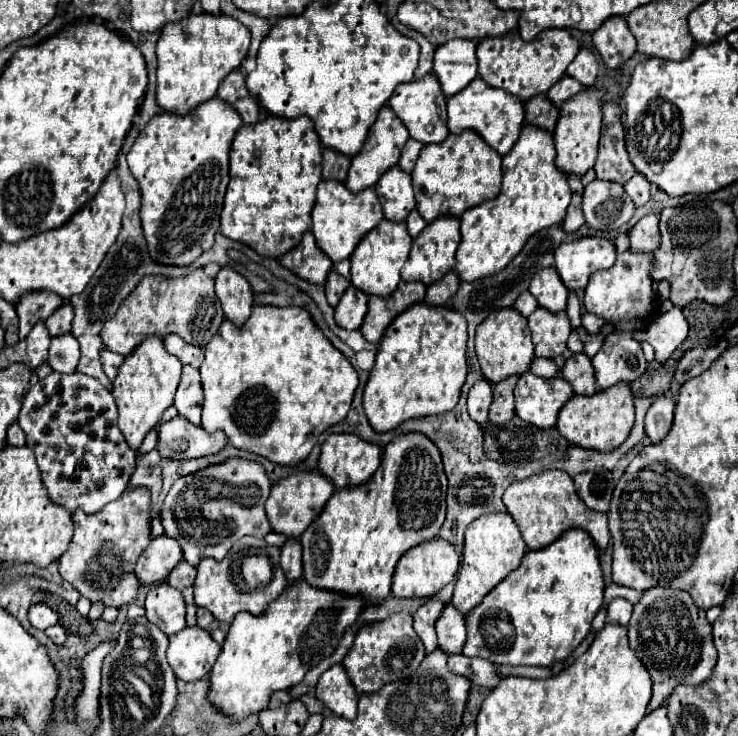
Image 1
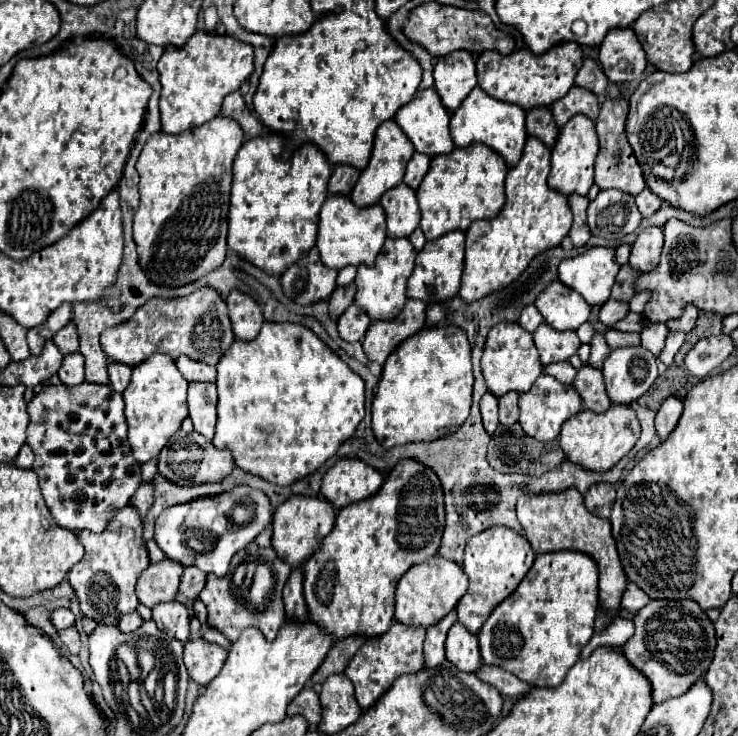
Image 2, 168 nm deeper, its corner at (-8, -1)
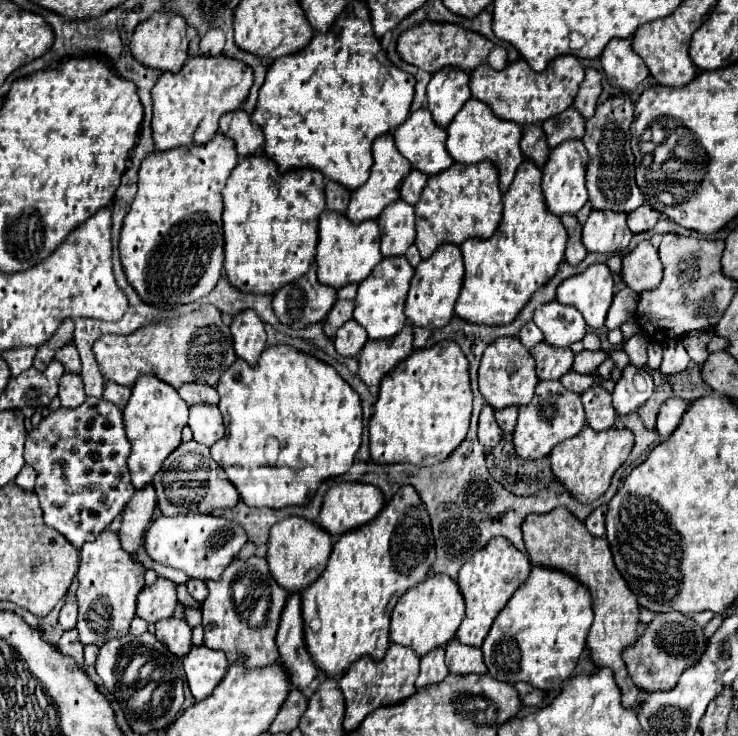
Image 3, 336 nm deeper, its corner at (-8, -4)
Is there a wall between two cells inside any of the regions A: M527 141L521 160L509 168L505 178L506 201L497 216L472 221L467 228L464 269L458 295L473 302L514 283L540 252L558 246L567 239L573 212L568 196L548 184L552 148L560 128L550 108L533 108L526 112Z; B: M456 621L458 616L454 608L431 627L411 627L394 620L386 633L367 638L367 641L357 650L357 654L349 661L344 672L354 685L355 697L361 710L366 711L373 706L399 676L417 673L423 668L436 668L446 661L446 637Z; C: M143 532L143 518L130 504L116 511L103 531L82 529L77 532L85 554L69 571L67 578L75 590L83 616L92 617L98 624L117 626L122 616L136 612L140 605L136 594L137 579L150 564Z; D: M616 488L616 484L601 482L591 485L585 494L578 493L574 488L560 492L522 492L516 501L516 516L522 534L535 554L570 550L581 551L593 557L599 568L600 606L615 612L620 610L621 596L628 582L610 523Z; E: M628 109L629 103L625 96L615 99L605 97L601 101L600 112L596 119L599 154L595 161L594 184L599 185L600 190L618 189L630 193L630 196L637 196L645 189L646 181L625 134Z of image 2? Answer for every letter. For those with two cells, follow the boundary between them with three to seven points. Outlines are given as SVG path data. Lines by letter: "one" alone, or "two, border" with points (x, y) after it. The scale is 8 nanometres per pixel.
A: two, border (528, 136), (534, 135), (540, 138), (551, 148)
B: two, border (426, 628), (422, 645), (425, 667)
C: one
D: two, border (584, 494), (584, 504), (591, 512), (609, 518)
E: one

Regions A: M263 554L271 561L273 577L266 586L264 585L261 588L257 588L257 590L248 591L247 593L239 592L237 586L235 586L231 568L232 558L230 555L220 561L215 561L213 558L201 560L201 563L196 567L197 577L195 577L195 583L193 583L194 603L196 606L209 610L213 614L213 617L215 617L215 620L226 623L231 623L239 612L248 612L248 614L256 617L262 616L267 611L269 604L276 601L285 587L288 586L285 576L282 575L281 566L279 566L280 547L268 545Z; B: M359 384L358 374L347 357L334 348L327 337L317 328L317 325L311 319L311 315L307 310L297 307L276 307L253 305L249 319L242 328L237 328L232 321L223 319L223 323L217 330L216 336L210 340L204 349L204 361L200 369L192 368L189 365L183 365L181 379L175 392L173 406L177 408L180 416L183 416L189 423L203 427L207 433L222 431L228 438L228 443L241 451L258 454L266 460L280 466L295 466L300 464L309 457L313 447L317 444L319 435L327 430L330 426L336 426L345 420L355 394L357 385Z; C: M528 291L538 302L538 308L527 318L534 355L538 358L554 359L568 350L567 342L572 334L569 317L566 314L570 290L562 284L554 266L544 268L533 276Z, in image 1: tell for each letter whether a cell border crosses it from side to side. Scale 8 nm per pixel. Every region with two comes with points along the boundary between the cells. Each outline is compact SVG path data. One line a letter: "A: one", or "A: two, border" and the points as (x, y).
A: one
B: two, border (200, 369), (201, 389), (203, 391), (201, 426)
C: two, border (538, 307), (544, 307), (551, 314), (558, 314), (561, 311), (565, 312)

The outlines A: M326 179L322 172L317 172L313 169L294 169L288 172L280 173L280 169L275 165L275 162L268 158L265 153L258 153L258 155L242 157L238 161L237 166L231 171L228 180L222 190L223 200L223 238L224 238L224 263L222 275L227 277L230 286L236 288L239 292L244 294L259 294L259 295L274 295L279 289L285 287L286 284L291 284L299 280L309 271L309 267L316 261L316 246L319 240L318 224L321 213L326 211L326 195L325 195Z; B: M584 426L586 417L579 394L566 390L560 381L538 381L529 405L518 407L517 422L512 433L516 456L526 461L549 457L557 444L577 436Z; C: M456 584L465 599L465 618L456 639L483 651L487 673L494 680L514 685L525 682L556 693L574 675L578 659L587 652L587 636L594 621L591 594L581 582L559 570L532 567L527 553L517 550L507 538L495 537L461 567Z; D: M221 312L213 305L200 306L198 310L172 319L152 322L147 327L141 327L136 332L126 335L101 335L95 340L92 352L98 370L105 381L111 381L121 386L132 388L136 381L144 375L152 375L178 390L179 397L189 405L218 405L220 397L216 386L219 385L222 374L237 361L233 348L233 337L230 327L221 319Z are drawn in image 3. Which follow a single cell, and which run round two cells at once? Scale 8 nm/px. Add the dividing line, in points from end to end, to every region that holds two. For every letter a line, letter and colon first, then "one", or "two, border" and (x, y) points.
A: one
B: one
C: two, border (532, 567), (528, 576), (514, 590), (492, 621), (480, 647)
D: two, border (215, 388), (206, 383), (187, 382), (183, 383), (178, 389)

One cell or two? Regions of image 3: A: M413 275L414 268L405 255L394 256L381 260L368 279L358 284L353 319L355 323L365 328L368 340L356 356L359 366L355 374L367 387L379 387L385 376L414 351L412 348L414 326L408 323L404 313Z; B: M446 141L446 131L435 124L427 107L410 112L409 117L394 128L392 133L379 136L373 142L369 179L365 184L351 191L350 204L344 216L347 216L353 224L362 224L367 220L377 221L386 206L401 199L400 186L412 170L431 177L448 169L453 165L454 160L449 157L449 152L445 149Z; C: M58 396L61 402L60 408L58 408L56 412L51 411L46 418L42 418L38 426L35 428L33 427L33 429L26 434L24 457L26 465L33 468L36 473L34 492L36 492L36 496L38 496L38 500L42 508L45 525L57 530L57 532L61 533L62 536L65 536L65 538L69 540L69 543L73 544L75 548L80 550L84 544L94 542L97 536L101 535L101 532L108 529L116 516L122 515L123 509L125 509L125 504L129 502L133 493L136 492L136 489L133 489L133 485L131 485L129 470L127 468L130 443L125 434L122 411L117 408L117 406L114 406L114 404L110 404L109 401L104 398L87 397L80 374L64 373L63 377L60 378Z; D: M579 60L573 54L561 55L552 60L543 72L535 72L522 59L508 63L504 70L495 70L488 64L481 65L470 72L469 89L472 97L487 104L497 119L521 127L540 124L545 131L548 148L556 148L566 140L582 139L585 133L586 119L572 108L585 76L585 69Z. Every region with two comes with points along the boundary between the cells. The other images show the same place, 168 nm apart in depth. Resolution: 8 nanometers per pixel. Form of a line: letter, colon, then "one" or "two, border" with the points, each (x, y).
A: two, border (407, 322), (389, 339), (368, 339)
B: two, border (392, 133), (394, 146), (409, 162), (409, 166), (412, 169)
C: two, border (88, 397), (76, 407), (61, 406)
D: two, border (571, 107), (569, 106), (547, 118), (540, 125)

